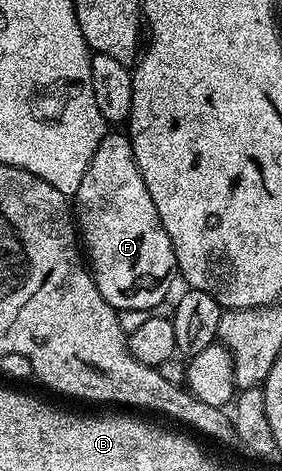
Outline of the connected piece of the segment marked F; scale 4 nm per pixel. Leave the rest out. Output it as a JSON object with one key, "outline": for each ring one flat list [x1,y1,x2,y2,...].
{"outline":[[107,131,100,146,96,146,96,154,92,154,92,162,88,162,84,178,80,178,80,190,73,194,72,208,76,213,76,227,88,257,90,274,100,294,114,309,118,312,150,312,161,300,171,295,170,284,166,279,170,272,172,276,176,268,172,242,168,238,168,230,164,230,160,222,160,214,156,214,156,202,152,202,148,186,144,186,144,178,140,178,140,166,136,166,136,154,132,154,132,142,125,131]]}

